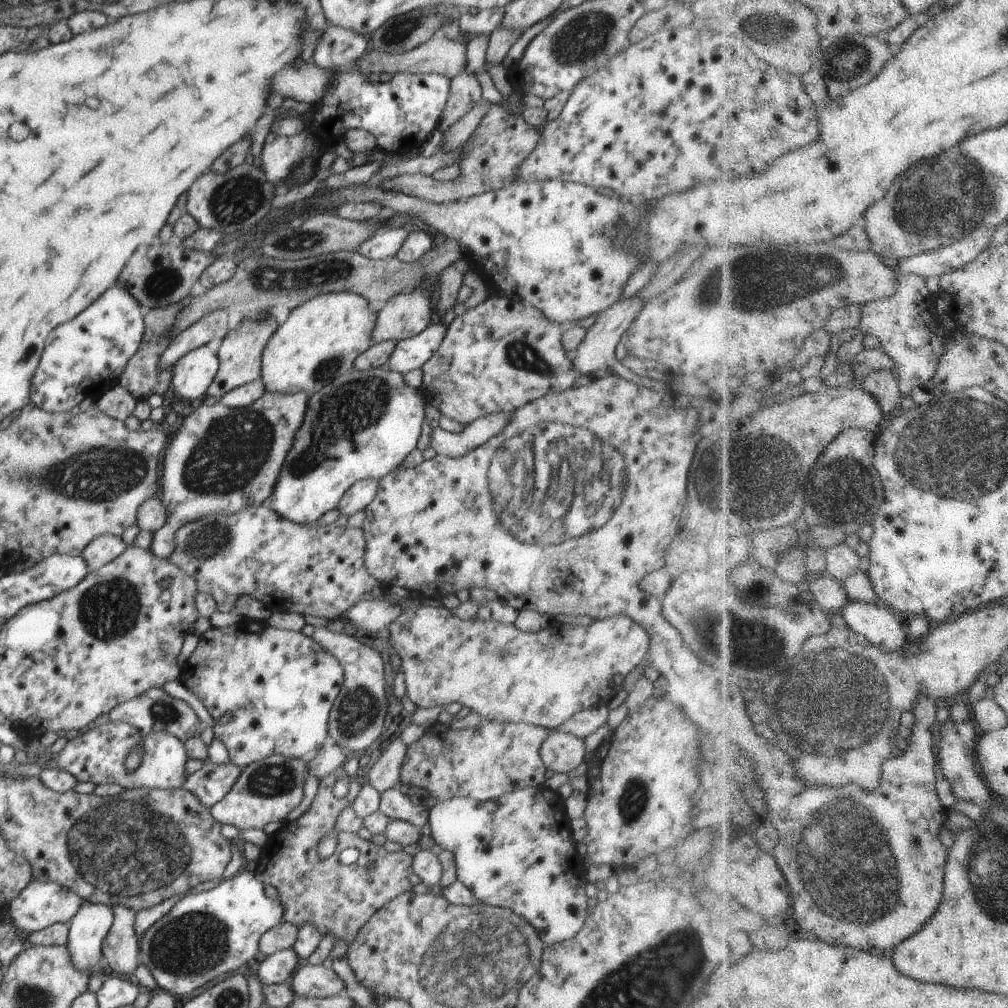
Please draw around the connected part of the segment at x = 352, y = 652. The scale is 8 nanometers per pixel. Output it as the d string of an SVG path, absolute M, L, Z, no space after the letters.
M305 624L301 632L326 648L344 670L342 690L329 715L328 743L342 747L349 755L367 750L381 736L388 709L384 662L380 652L360 644L359 639L344 628L329 630Z

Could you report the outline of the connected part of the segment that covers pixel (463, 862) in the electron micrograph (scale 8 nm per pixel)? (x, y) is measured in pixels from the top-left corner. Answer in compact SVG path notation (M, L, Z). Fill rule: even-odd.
M545 786L534 788L516 789L514 792L504 794L498 800L488 800L488 802L479 803L472 800L472 798L450 798L450 800L442 800L431 802L428 806L430 830L432 831L432 838L441 849L452 852L455 857L455 866L457 873L457 881L462 882L466 888L474 894L476 900L480 900L483 905L491 905L494 907L508 908L509 911L514 912L520 918L528 920L528 923L545 946L552 944L559 944L564 940L570 940L580 932L584 927L587 918L588 910L588 896L586 896L585 887L587 884L586 870L584 866L583 857L579 854L576 842L573 838L570 827L570 819L566 815L566 808L564 807L565 799L556 791L547 789Z

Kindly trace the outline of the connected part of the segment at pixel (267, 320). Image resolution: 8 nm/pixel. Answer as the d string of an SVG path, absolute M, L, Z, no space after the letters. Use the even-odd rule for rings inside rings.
M262 310L258 316L242 318L236 327L229 330L217 353L219 360L218 373L206 392L210 400L219 400L234 388L261 379L262 356L268 340L273 336L278 326L276 318L269 313L269 310Z

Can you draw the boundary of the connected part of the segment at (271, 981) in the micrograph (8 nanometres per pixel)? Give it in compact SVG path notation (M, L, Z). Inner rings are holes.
M292 948L280 950L271 956L261 959L258 978L262 986L289 983L298 964L298 954Z

